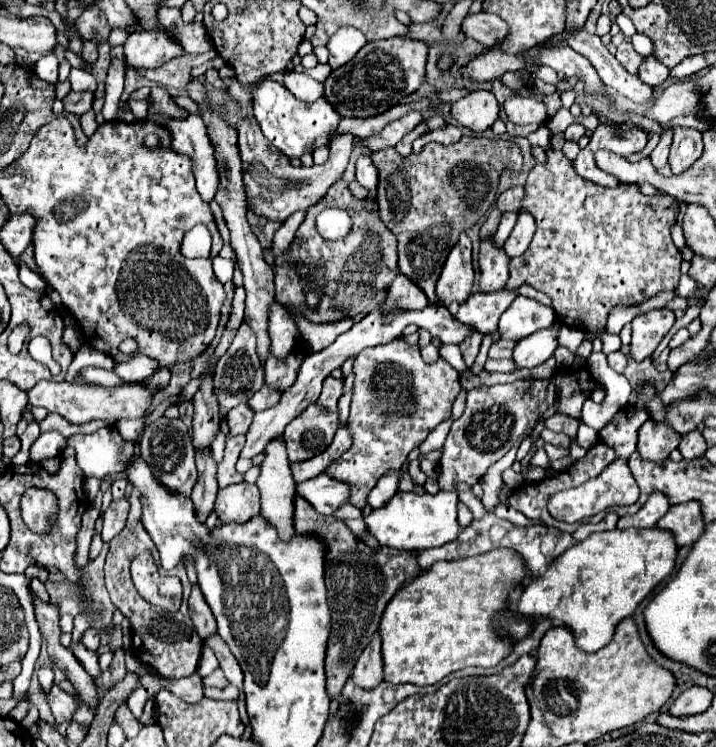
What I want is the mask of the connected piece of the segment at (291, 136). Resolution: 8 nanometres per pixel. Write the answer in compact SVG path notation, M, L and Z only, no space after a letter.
M269 78L253 88L253 108L265 138L289 158L301 158L305 152L313 154L317 148L329 146L341 120L337 110L327 100L317 100L311 104L301 102L283 84Z

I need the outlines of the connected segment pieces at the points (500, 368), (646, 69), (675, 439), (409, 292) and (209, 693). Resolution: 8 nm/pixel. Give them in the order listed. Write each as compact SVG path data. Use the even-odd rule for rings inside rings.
M509 358L509 360L487 360L485 362L485 370L487 372L515 372L517 364Z
M649 56L643 66L639 68L639 74L641 74L641 80L649 86L661 86L667 78L669 78L669 68L665 68L655 56Z
M647 420L639 430L637 450L641 458L651 462L661 462L669 458L669 454L679 446L681 434L673 432L673 428L665 428L665 424L653 424Z
M401 272L395 276L389 288L389 300L393 300L397 308L411 308L411 310L421 310L429 304L425 292L421 292L421 288Z
M231 684L227 688L205 688L205 696L213 698L213 700L237 700L239 698L239 690L233 688Z

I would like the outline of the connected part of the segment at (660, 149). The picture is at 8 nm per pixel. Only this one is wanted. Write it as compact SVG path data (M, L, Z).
M667 128L661 136L661 142L657 144L657 148L651 152L651 162L657 170L667 166L667 158L669 158L669 148L671 148L671 128Z

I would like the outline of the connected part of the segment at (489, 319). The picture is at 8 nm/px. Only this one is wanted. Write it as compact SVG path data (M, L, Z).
M501 288L497 292L477 292L469 296L465 304L459 306L457 320L463 324L473 324L481 334L493 334L497 330L499 316L509 308L509 304L517 298L519 294L515 290Z

